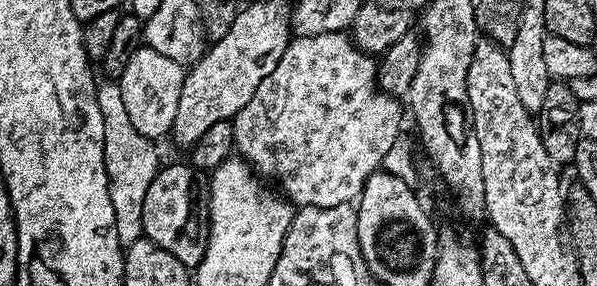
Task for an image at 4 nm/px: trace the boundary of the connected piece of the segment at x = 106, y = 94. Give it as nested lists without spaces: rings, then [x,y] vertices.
[[[106,80],[110,82],[101,83],[98,86],[98,103],[100,104],[100,116],[104,116],[104,164],[106,165],[106,171],[108,172],[108,188],[110,189],[110,195],[112,196],[112,212],[116,212],[116,232],[118,233],[118,239],[122,241],[123,247],[131,246],[137,238],[143,237],[142,233],[142,213],[144,212],[144,196],[148,193],[148,184],[152,184],[152,180],[156,176],[156,172],[160,168],[160,161],[158,162],[158,154],[154,151],[155,143],[151,139],[145,138],[140,132],[136,132],[136,127],[132,125],[131,118],[128,117],[128,111],[124,109],[124,100],[122,99],[122,93],[118,87],[117,81]]]

